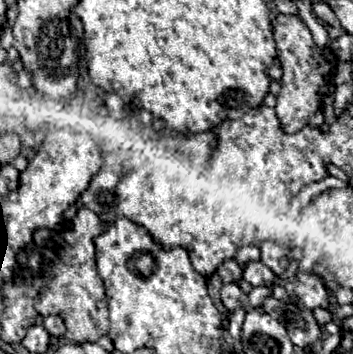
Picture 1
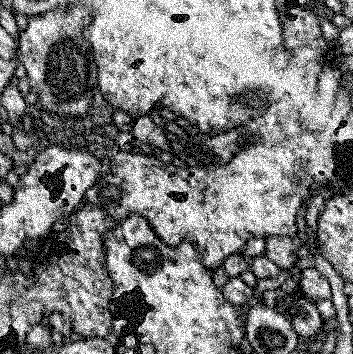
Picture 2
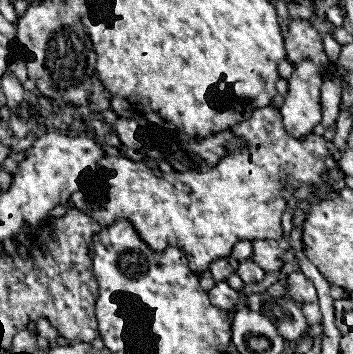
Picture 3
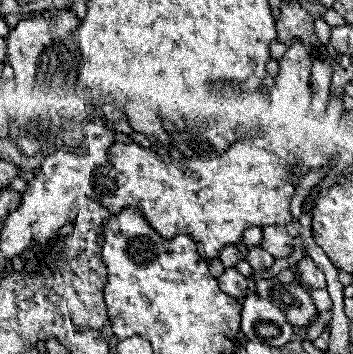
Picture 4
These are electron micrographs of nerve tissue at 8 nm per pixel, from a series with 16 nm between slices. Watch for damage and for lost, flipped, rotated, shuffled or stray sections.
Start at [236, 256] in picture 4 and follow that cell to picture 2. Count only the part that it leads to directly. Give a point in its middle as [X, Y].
[235, 266]

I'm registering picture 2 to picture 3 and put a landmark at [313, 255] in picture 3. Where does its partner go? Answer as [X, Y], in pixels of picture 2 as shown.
[327, 251]

